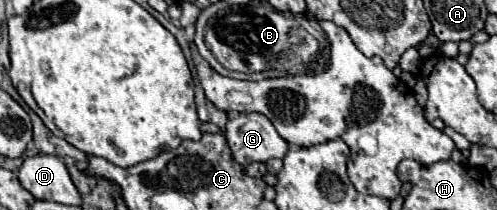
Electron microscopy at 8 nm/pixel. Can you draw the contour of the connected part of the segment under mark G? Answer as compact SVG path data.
M257 113L229 115L225 139L231 147L233 159L241 165L249 165L253 161L265 163L273 157L285 157L287 153L287 143L279 137L271 121Z

